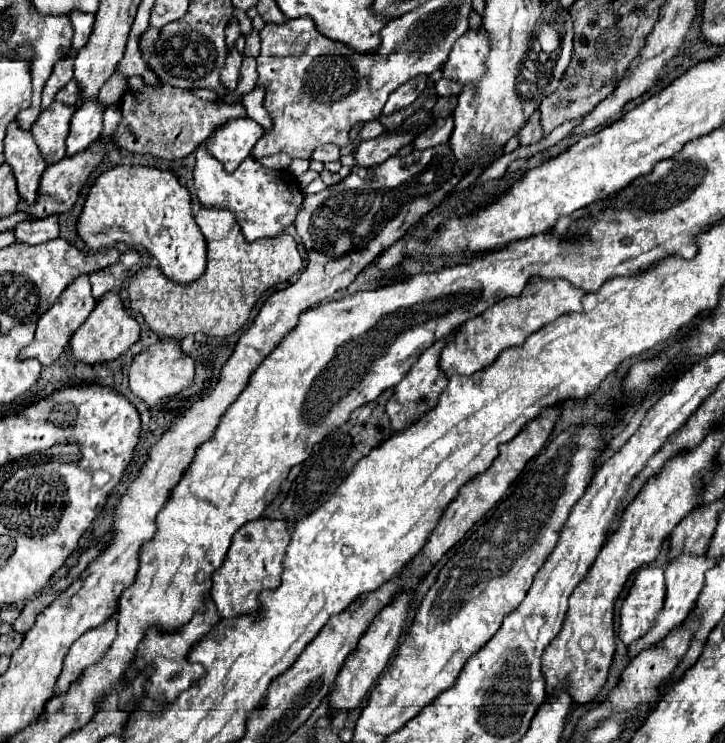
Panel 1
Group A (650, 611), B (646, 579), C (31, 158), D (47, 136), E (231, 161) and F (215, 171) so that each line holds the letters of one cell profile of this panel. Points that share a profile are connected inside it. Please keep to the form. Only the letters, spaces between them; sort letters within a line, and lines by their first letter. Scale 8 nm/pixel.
A B
C
D
E
F

